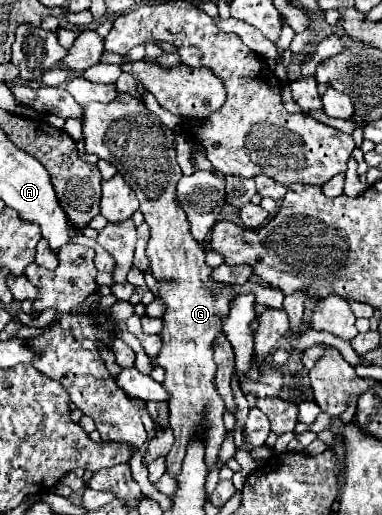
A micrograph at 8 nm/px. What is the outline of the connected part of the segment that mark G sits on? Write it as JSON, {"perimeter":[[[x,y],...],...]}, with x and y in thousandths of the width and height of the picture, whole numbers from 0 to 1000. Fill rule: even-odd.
{"perimeter":[[[312,181],[301,196],[280,204],[223,204],[217,266],[223,289],[301,320],[332,359],[353,371],[369,394],[369,414],[395,441],[385,503],[406,542],[458,546],[416,557],[416,577],[437,588],[437,608],[427,612],[432,635],[421,643],[427,674],[401,697],[406,709],[421,709],[437,720],[427,751],[448,763],[437,783],[442,825],[458,841],[458,860],[432,887],[432,915],[448,926],[469,922],[490,864],[510,845],[531,849],[542,911],[558,915],[568,907],[573,872],[594,841],[584,825],[589,783],[563,751],[568,709],[558,701],[558,662],[584,650],[584,616],[599,608],[599,581],[615,573],[615,565],[589,550],[552,546],[552,518],[537,511],[537,487],[505,464],[490,437],[490,417],[479,414],[479,402],[469,402],[458,363],[479,336],[458,309],[458,258],[421,243],[406,223],[395,239],[395,216],[374,192],[359,192],[338,181]]]}

